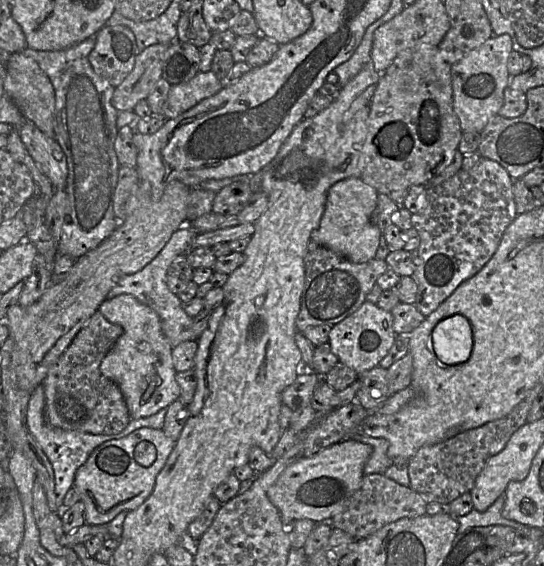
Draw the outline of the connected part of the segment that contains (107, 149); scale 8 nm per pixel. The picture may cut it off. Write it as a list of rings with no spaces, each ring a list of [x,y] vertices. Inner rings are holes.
[[[96,34],[59,51],[40,51],[29,47],[21,51],[38,63],[54,88],[54,139],[65,153],[68,168],[68,204],[58,252],[74,259],[97,247],[118,225],[113,209],[120,168],[115,151],[118,111],[112,105],[115,87],[99,76],[88,60],[95,43]]]

